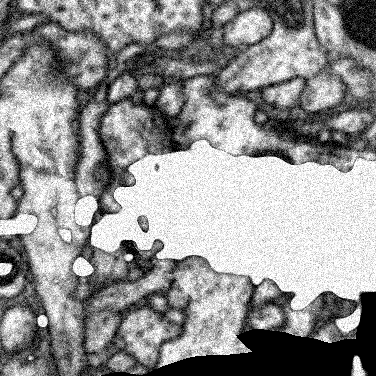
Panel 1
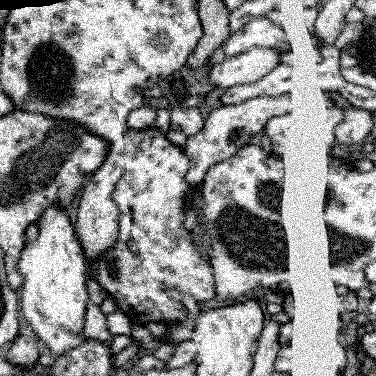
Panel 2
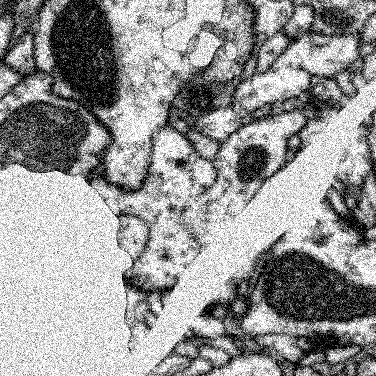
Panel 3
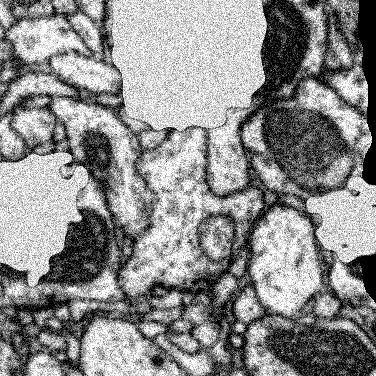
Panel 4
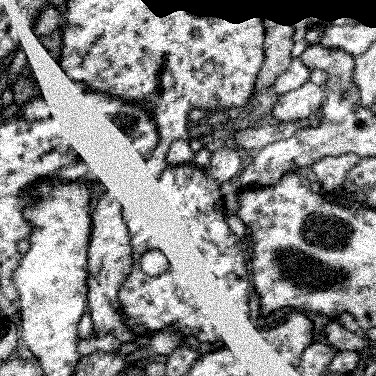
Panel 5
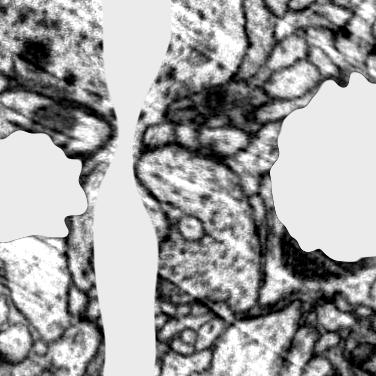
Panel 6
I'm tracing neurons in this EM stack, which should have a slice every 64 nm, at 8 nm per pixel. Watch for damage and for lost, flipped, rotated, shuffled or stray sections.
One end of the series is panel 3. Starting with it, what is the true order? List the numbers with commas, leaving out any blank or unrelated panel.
3, 4, 2, 6, 5, 1

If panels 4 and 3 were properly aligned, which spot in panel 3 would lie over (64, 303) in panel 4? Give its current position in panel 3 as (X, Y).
(303, 336)

